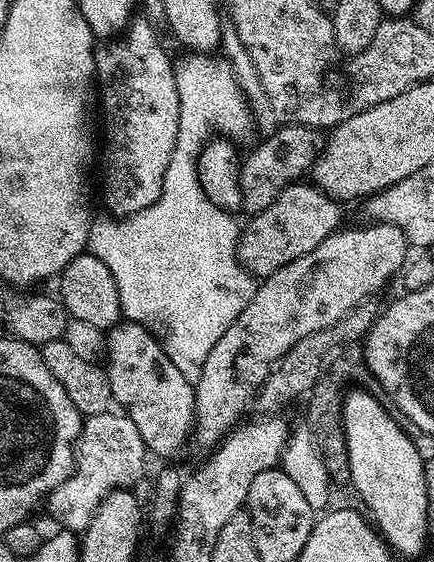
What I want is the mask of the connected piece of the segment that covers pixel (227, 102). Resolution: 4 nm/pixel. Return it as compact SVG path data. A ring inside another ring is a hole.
M208 54L185 56L174 67L177 94L180 96L180 126L177 128L176 148L164 174L161 194L156 204L128 218L115 220L106 216L103 222L95 221L90 228L88 250L104 260L108 272L112 272L112 280L116 280L116 288L120 292L122 318L149 328L166 349L168 360L180 368L184 380L197 384L200 372L204 372L204 360L208 360L208 352L216 348L216 340L224 336L236 316L248 308L256 289L254 275L238 262L239 223L234 223L230 219L233 217L213 204L203 191L198 174L198 156L213 136L227 134L237 138L244 135L250 114L242 87L238 85L230 64L222 60L218 62Z

